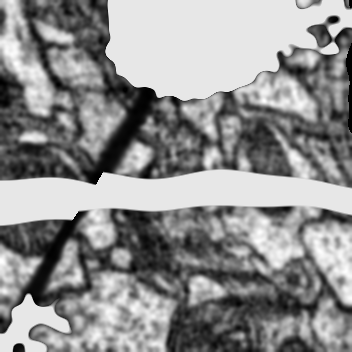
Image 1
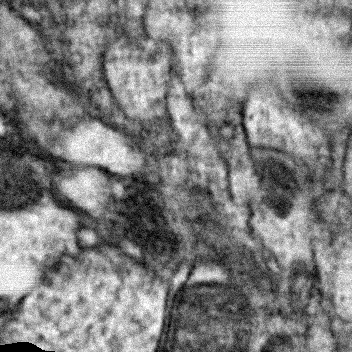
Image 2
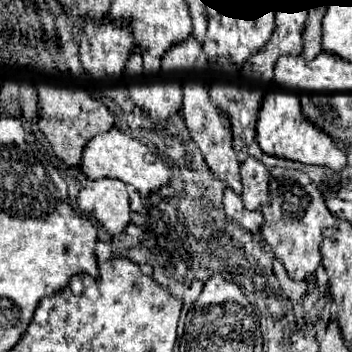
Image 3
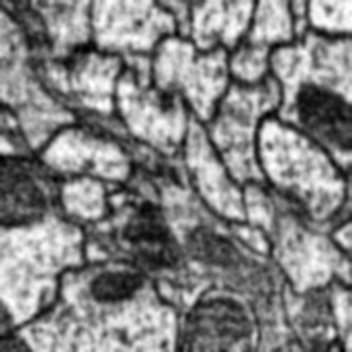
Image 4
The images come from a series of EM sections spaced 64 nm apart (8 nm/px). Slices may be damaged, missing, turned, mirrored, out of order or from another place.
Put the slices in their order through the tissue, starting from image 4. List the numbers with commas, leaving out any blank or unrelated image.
4, 2, 3, 1

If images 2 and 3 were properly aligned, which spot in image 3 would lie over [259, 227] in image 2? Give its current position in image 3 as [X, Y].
[272, 240]

